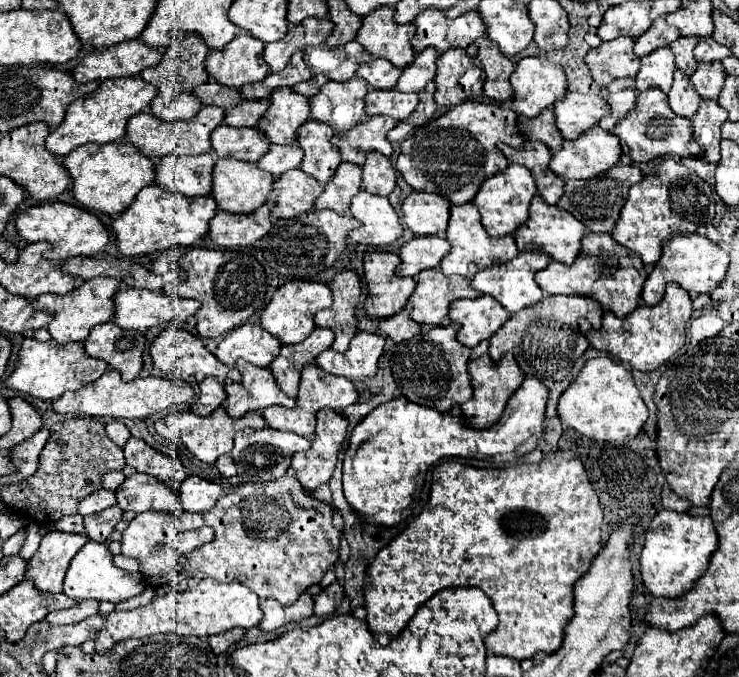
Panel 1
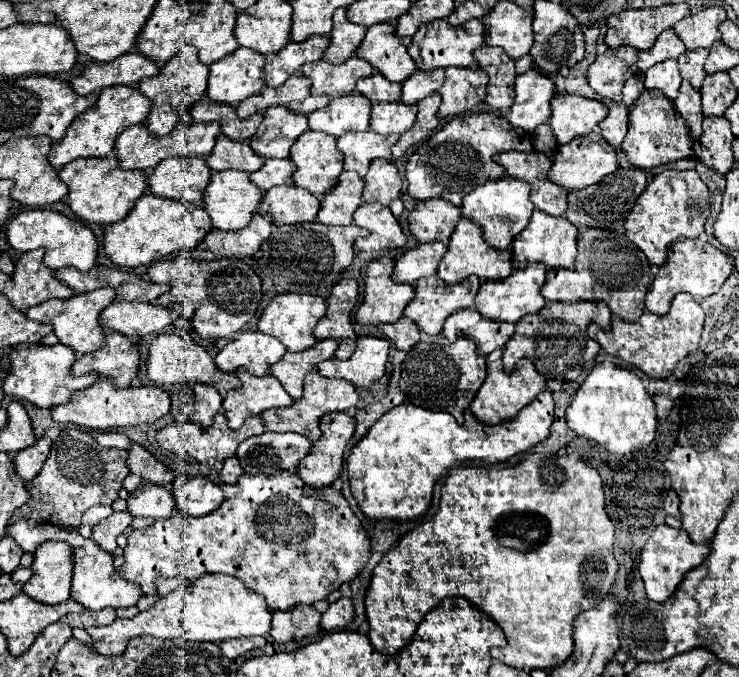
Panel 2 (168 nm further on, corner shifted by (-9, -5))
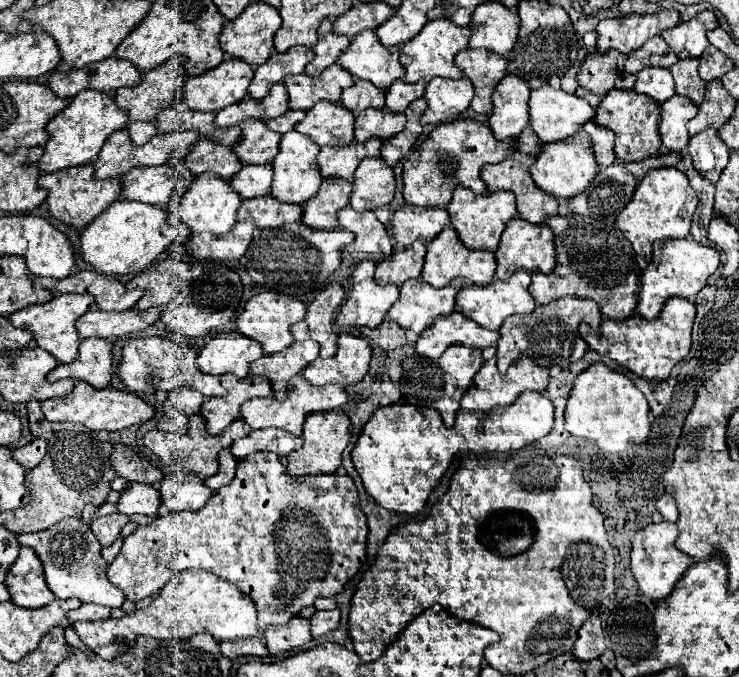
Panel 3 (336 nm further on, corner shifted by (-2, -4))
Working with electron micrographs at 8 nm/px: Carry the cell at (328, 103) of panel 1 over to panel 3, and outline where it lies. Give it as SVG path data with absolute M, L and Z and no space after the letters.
M316 103L296 125L296 131L308 135L320 147L346 147L352 143L352 119L354 115L344 111L340 103Z

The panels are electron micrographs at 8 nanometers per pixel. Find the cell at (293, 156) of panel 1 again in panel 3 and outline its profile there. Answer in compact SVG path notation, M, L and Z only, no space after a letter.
M244 165L234 179L228 181L228 185L240 195L240 199L252 199L258 195L268 195L272 183L272 169L270 165Z

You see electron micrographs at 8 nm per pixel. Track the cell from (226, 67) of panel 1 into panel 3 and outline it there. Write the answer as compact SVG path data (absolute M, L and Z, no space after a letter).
M224 59L212 71L188 77L184 85L184 103L192 111L218 113L220 109L244 99L254 69L240 59Z

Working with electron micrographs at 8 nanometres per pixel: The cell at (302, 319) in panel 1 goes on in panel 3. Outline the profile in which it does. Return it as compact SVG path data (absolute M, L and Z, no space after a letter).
M268 291L268 293L254 295L246 303L242 315L236 319L236 327L248 339L258 341L262 345L264 355L270 355L270 353L286 349L294 341L292 335L290 335L290 325L294 325L296 321L302 321L304 315L306 315L306 307L304 307L302 301L298 301L298 299L290 297L290 295L280 295L280 293Z

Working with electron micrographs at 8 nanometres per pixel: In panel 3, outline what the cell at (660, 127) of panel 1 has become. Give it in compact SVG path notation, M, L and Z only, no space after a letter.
M612 89L604 99L600 101L594 123L608 127L616 135L616 147L614 153L618 161L642 161L646 157L654 157L660 153L660 133L658 133L658 121L660 121L660 109L654 99L648 99L648 95L640 95L636 91L620 91Z

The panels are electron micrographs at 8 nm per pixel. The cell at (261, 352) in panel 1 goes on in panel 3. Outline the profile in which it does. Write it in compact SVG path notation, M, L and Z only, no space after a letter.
M238 331L218 333L198 355L198 369L208 375L232 373L238 379L248 375L250 363L260 359L262 347L254 339L244 337Z

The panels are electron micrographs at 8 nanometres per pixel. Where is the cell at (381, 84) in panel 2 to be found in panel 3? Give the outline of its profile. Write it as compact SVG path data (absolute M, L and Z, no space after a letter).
M354 79L354 85L342 91L340 103L352 111L354 115L358 115L364 109L384 109L384 91L372 87L372 83L362 81L362 79Z

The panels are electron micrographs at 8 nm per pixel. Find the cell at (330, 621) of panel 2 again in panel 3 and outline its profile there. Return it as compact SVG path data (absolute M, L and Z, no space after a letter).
M316 611L310 617L310 625L312 625L312 637L322 637L334 629L338 629L340 623L340 611Z

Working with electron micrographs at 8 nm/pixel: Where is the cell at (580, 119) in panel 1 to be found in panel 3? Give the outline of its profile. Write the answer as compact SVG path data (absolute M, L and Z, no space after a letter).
M544 85L540 89L530 91L528 113L530 113L530 127L538 135L538 139L542 143L552 143L552 141L562 141L574 135L586 121L592 119L594 109L582 97L570 95L562 89L552 89L550 85Z

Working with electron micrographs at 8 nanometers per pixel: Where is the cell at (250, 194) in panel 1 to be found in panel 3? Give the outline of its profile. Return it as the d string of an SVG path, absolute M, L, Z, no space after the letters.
M196 175L182 197L174 193L169 200L168 221L182 223L192 233L208 231L212 235L224 235L236 225L238 207L240 207L240 197L236 195L236 191L232 191L232 187L224 183L224 179L216 179L216 175Z

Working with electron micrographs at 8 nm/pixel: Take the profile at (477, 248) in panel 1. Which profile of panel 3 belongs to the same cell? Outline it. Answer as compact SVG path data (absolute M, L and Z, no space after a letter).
M448 225L436 239L432 239L428 243L428 253L426 253L426 261L424 261L424 269L422 269L422 279L424 283L440 289L446 287L454 277L462 277L466 279L466 283L476 283L476 285L488 285L494 279L494 271L496 271L496 257L492 251L470 251L466 249L454 227Z

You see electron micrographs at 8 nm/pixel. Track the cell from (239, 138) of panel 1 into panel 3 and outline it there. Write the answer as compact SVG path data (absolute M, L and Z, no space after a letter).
M198 139L190 147L190 153L182 159L182 163L192 175L210 171L224 181L236 175L236 171L240 171L242 167L240 159L236 159L230 147L218 147L218 143L208 143L206 139Z

